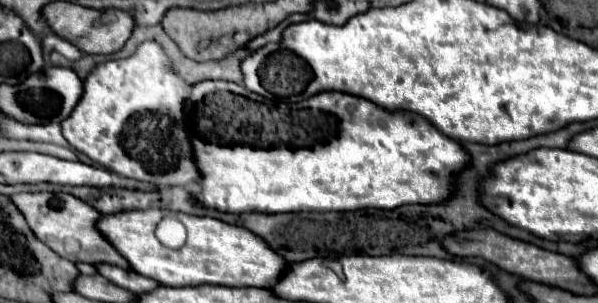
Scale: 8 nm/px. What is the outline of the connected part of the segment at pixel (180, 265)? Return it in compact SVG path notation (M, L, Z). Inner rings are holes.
M129 209L111 215L101 215L97 221L97 229L117 245L117 251L135 273L143 277L151 277L161 285L177 285L175 281L183 281L179 285L227 285L227 287L269 287L275 279L285 271L285 259L273 253L267 243L253 235L251 231L223 223L213 217L195 217L187 213L175 213L175 217L187 227L187 243L181 251L171 251L159 243L155 237L155 225L161 221L165 213L161 209Z

